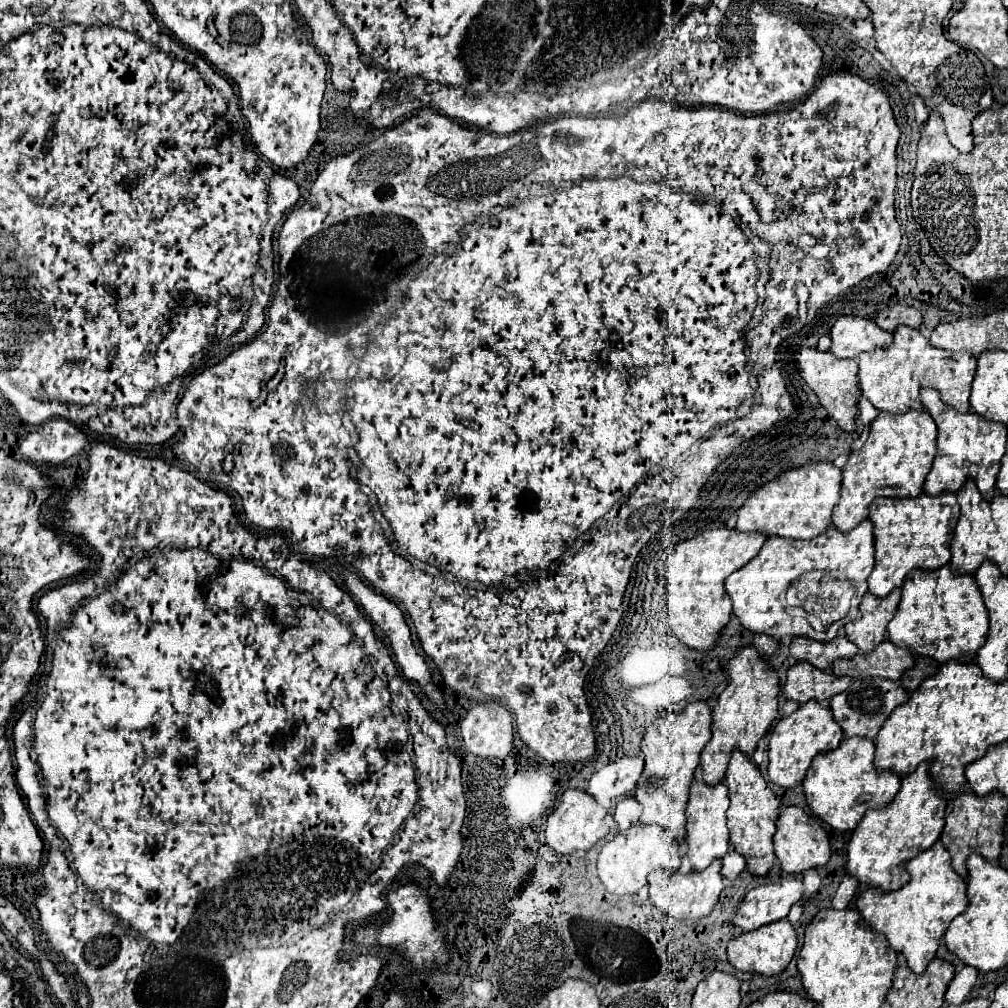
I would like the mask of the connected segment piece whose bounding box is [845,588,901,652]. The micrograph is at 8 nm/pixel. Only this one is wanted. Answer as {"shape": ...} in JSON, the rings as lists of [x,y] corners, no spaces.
{"shape":[[[895,588],[895,592],[891,592],[891,596],[885,596],[883,600],[879,600],[879,596],[871,596],[869,592],[863,596],[859,604],[861,618],[845,624],[845,634],[859,646],[859,652],[869,652],[885,640],[887,624],[897,610],[899,598],[901,588]]]}

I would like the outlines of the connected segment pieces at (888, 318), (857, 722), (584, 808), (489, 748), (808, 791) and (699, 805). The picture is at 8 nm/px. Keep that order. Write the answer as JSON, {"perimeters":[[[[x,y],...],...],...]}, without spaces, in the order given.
{"perimeters":[[[[899,302],[899,304],[891,304],[887,308],[881,308],[875,316],[875,324],[887,332],[895,332],[895,328],[901,324],[911,326],[911,328],[919,328],[921,314],[913,306]]],[[[853,680],[847,688],[847,692],[839,692],[829,700],[829,706],[833,710],[835,720],[841,724],[843,734],[847,738],[851,736],[863,736],[863,738],[875,738],[885,718],[893,712],[895,706],[903,704],[909,698],[907,690],[895,682],[895,680]]],[[[577,788],[565,790],[559,804],[553,808],[553,812],[547,818],[547,830],[545,830],[547,844],[561,854],[571,854],[575,850],[587,852],[609,834],[611,824],[607,818],[609,818],[607,808],[603,808],[589,792]]],[[[497,702],[473,706],[461,720],[463,742],[469,752],[485,758],[505,758],[513,748],[511,714]]],[[[843,738],[835,750],[827,750],[815,756],[815,760],[811,762],[803,780],[807,806],[831,828],[839,832],[855,830],[867,808],[881,808],[897,794],[901,778],[891,770],[875,768],[873,754],[875,754],[873,740]]],[[[703,780],[691,782],[689,792],[689,804],[687,804],[687,858],[691,860],[693,870],[707,868],[715,858],[723,858],[729,850],[729,830],[727,830],[727,808],[729,808],[729,796],[725,782],[719,782],[715,786],[705,784]]]]}

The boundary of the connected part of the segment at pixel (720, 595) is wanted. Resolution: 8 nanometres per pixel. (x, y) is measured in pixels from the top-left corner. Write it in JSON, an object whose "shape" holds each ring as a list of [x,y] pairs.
{"shape":[[[737,528],[705,530],[697,538],[681,542],[665,562],[667,578],[667,614],[671,634],[683,644],[695,650],[707,650],[719,638],[721,628],[731,616],[731,598],[723,586],[723,580],[747,564],[761,550],[767,538],[759,532],[739,532]]]}

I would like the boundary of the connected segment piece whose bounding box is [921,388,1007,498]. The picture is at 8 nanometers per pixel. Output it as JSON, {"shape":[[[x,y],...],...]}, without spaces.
{"shape":[[[921,388],[921,402],[935,420],[939,434],[937,434],[937,454],[931,466],[931,472],[927,474],[923,492],[939,494],[943,490],[957,492],[967,478],[973,478],[979,492],[987,498],[995,494],[995,480],[1001,466],[1001,456],[1005,454],[1005,440],[1007,440],[1007,426],[995,424],[993,420],[987,420],[983,416],[977,416],[975,412],[959,414],[953,408],[947,408],[941,400],[939,390],[933,388]]]}

